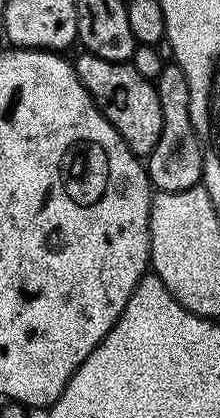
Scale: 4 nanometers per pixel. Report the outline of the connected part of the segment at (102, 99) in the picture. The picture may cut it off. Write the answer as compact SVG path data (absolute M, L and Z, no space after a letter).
M80 53L74 59L74 66L82 85L96 102L96 108L108 118L110 125L114 125L122 141L126 141L137 157L147 157L154 145L158 145L158 137L162 137L162 105L158 101L155 82L142 77L131 63L102 61L102 57L87 53Z

